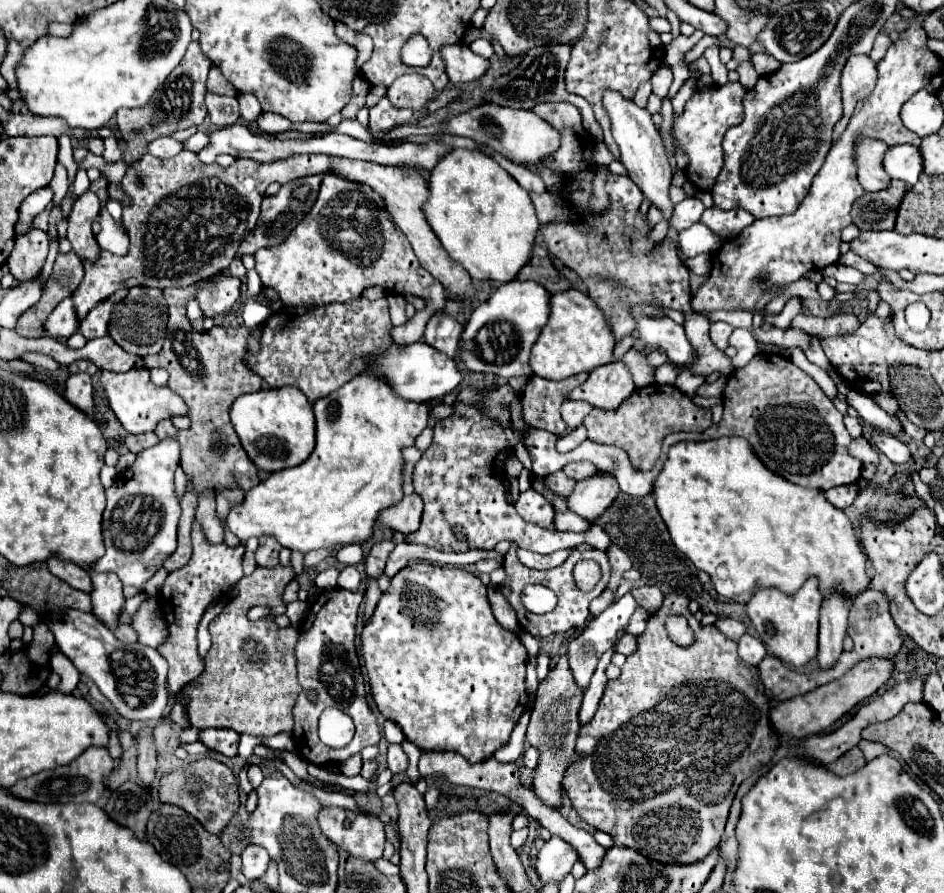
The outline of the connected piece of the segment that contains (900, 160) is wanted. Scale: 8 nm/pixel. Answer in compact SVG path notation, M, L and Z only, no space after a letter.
M894 145L884 153L884 169L892 179L902 179L908 185L918 181L922 173L922 157L914 145Z

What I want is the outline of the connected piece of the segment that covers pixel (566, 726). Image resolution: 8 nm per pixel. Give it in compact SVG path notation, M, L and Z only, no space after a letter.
M564 655L550 669L548 677L544 681L540 681L540 685L538 685L538 693L536 693L528 733L526 733L526 741L530 745L538 747L542 753L536 773L534 773L536 795L550 807L558 807L562 803L560 777L564 775L564 765L568 765L568 761L572 761L576 757L574 743L576 743L578 729L580 729L578 709L582 705L582 697L584 697L584 689L576 685L574 675L568 665L568 655Z

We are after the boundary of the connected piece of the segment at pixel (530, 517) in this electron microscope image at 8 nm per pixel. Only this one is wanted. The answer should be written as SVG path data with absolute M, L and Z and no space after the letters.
M532 487L520 493L520 499L514 503L516 511L524 521L536 523L540 527L554 527L554 509L552 505Z

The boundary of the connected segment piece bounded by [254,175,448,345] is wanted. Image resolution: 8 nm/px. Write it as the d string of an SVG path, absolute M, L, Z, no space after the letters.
M326 175L322 179L318 201L314 203L312 211L292 229L288 239L280 247L268 247L254 253L256 257L256 271L262 279L264 287L272 287L280 293L284 305L298 307L298 305L330 305L330 303L344 303L348 297L360 297L368 287L384 287L388 293L408 293L426 299L426 309L416 312L413 320L404 325L394 326L391 336L395 343L410 344L423 338L424 330L430 315L440 311L446 305L446 289L440 281L436 281L426 269L420 267L410 243L406 241L404 233L394 225L390 215L384 209L382 199L368 189L368 185L344 181L336 175Z

